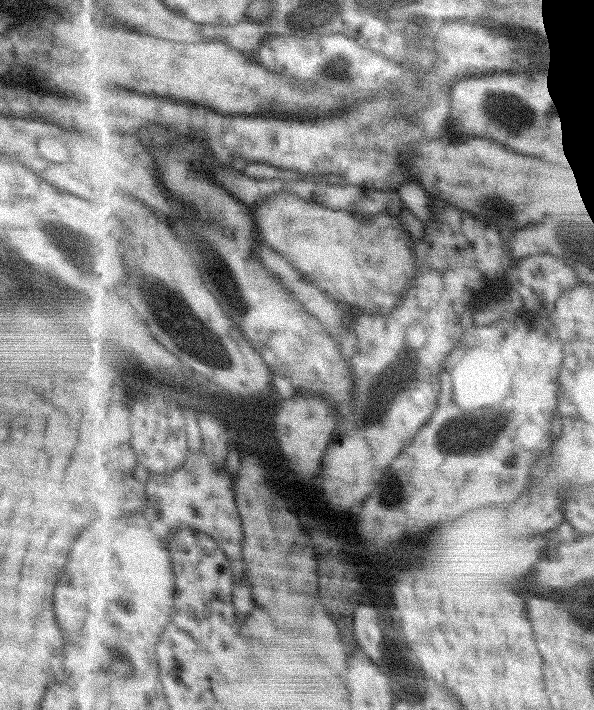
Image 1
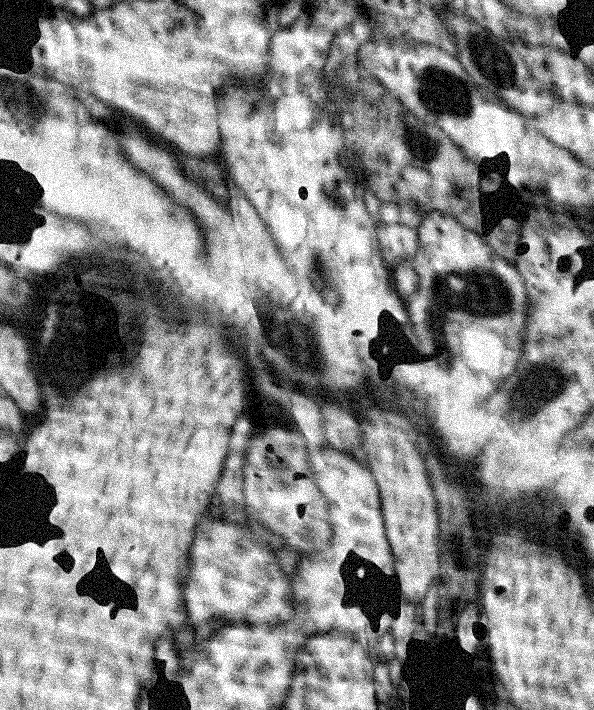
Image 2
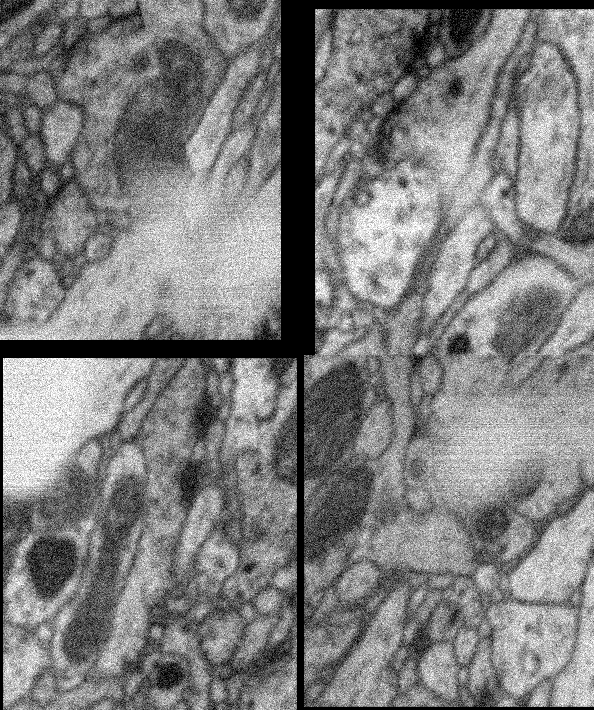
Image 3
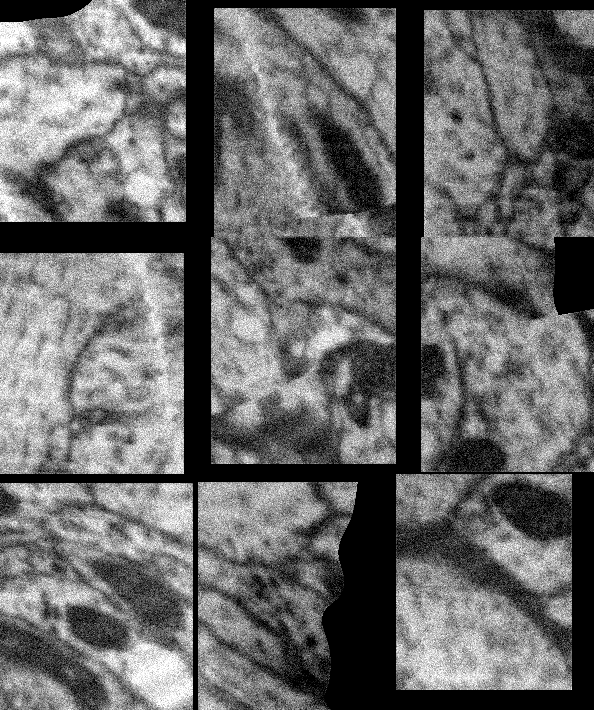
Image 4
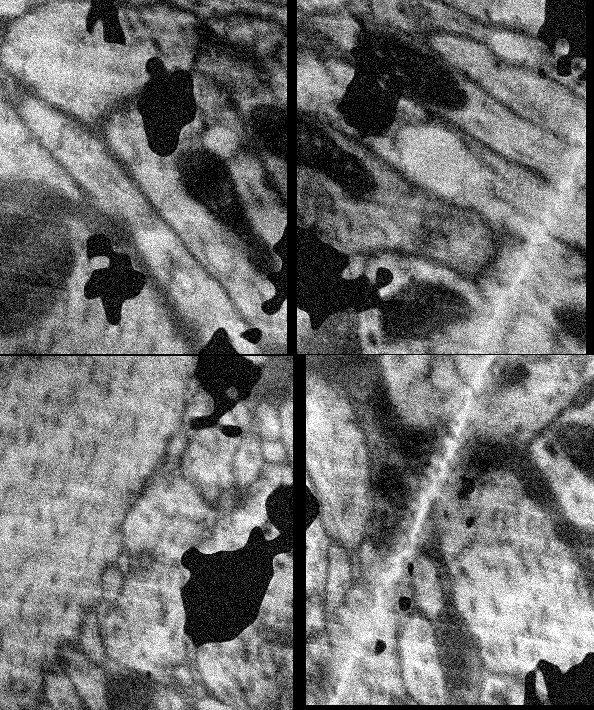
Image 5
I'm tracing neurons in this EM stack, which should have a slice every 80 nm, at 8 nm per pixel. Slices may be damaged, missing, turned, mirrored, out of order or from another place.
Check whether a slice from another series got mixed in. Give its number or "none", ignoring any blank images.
3

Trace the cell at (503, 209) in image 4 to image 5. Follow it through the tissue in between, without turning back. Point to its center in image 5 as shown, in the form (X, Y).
(340, 568)

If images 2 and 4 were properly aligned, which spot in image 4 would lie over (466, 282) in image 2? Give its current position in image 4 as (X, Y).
(386, 355)

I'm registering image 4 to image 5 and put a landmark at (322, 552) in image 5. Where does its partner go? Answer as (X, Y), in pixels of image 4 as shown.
(499, 141)

